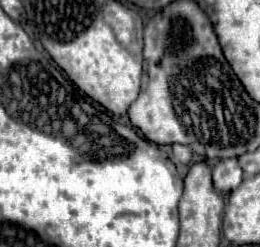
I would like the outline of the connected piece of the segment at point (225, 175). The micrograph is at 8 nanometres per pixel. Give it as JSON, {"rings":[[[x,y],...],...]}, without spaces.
{"rings":[[[238,158],[218,160],[214,166],[214,188],[228,196],[242,182],[242,170]]]}

